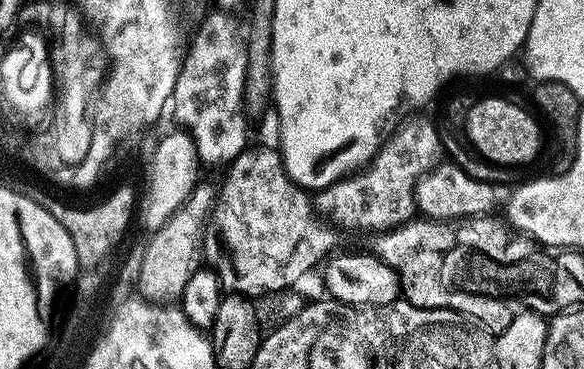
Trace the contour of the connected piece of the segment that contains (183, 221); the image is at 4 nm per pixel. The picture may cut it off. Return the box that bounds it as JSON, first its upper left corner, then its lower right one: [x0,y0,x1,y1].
[137,181,217,305]

